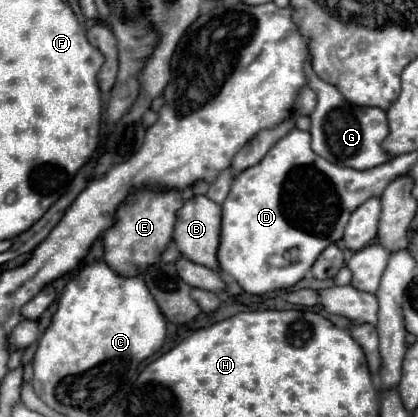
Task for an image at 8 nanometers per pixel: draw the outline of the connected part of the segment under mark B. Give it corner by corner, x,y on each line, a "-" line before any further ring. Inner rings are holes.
192,196
184,206
176,212
176,226
174,226
174,242
178,250
192,262
202,264
206,268
216,270
218,260
216,260
216,250
218,250
218,230
220,230
220,220
222,220
222,208
220,204
212,202
206,196

